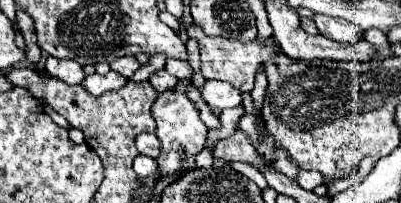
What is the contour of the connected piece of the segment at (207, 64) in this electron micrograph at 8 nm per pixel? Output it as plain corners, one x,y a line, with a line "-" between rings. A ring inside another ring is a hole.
195,25
187,27
187,35
195,37
199,41
199,47
201,47
201,73
203,73
203,77
205,79
227,81
233,87
237,87
239,91
253,89
257,67
268,61
270,56
273,59
277,53
283,53
279,43
274,38
268,38
264,42
255,39
253,43
237,43
237,41
225,41
221,37
209,37
209,35
201,33
201,29
197,29

